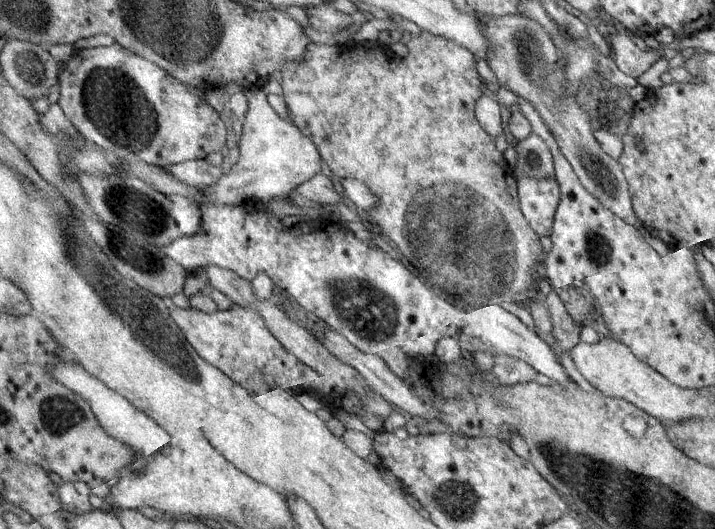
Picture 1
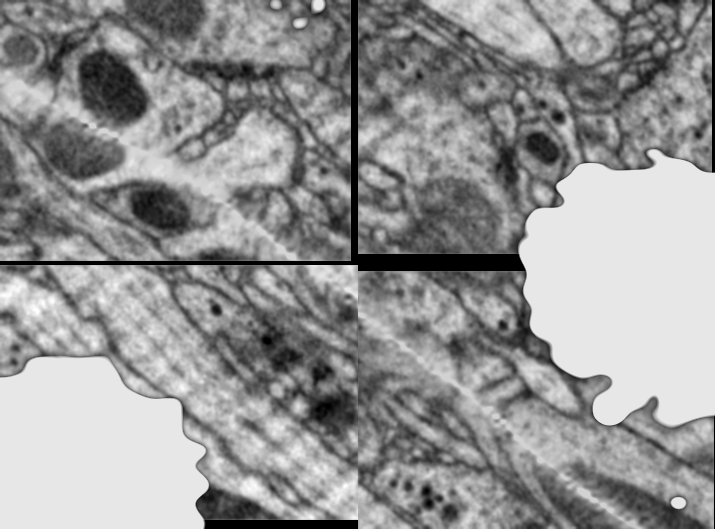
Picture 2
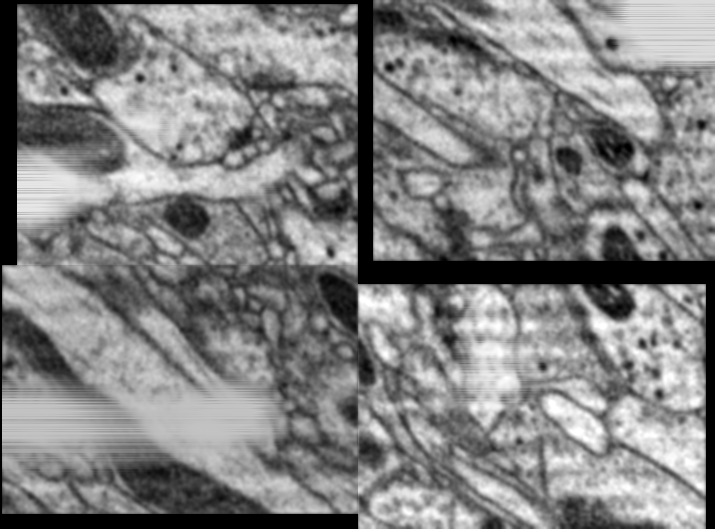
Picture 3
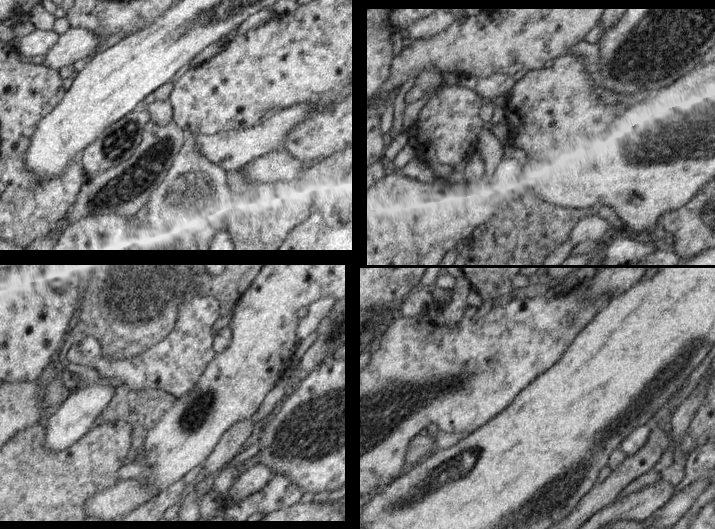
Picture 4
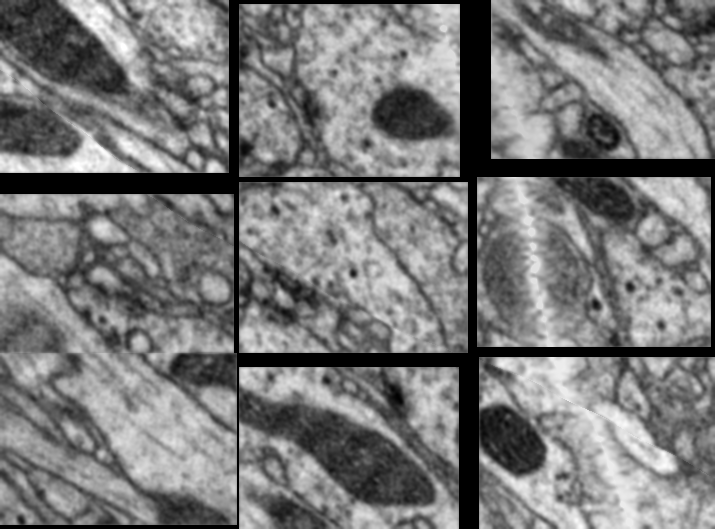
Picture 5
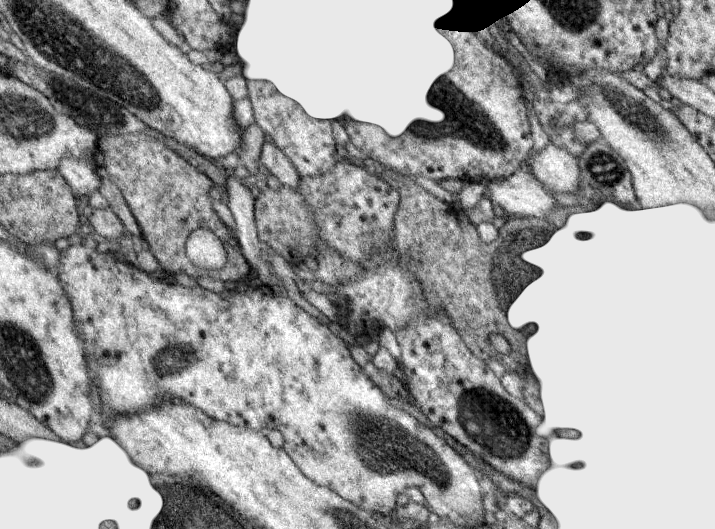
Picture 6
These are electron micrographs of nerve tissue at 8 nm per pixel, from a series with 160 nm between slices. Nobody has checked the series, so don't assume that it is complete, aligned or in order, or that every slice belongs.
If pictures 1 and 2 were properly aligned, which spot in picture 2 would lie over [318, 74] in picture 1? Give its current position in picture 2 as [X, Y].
[316, 58]

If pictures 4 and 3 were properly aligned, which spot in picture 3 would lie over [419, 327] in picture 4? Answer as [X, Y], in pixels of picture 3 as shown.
[289, 306]

